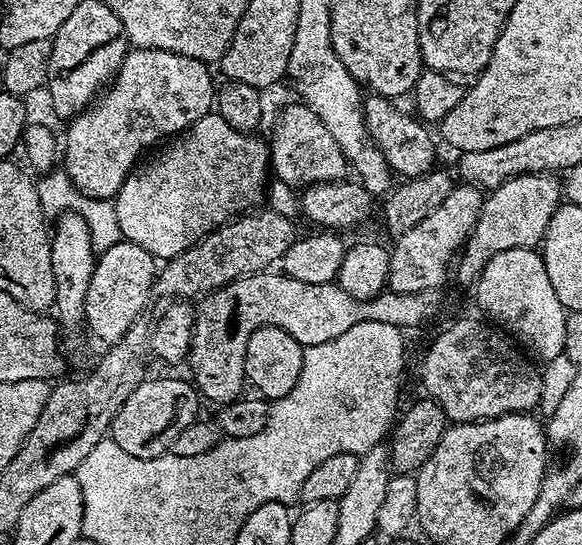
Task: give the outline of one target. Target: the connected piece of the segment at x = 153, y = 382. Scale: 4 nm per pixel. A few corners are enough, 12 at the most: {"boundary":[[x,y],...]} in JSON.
{"boundary":[[150,376],[131,391],[109,437],[135,459],[170,452],[198,420],[198,390]]}

